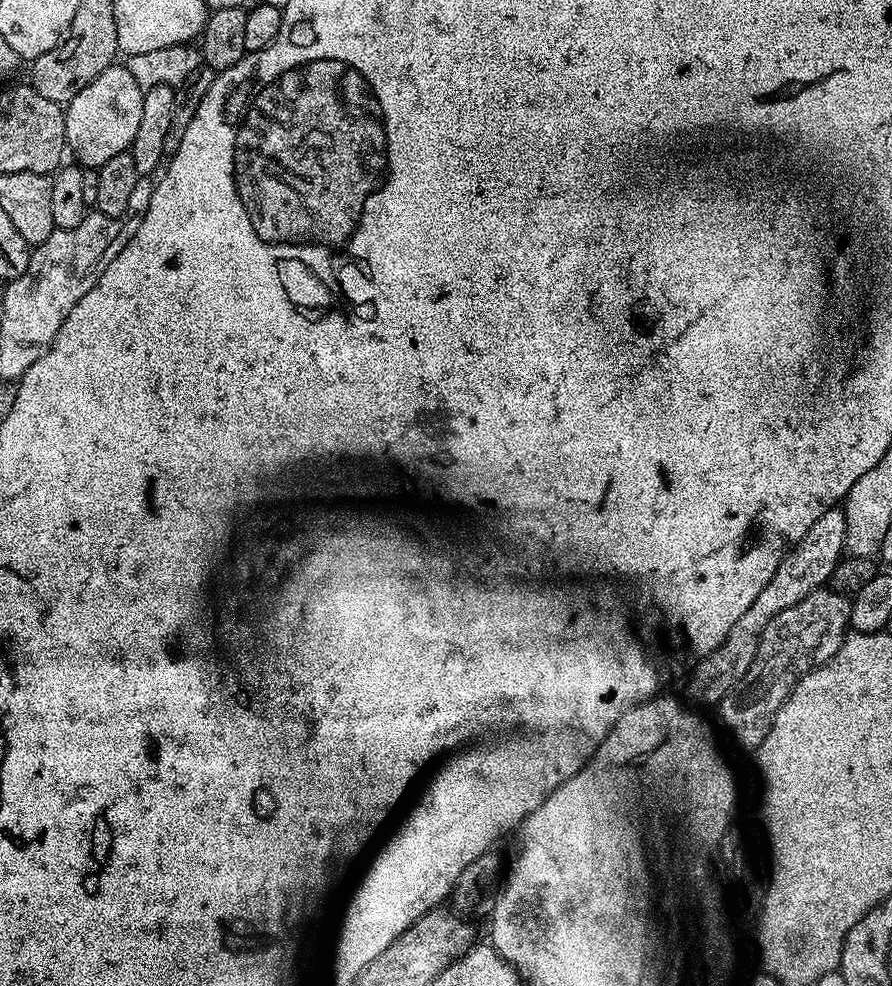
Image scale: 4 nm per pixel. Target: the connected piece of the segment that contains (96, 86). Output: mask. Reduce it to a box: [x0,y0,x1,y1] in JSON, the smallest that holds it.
[64,66,144,169]

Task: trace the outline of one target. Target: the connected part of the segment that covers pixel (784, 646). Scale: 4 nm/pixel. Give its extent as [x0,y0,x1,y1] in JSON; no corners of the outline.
[718,586,852,746]

